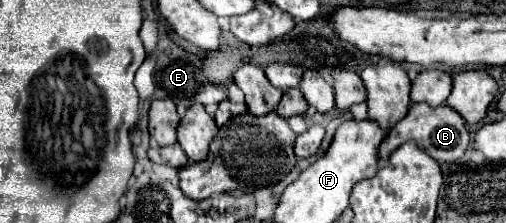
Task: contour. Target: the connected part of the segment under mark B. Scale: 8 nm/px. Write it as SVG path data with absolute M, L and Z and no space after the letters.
M411 104L407 116L403 120L399 120L389 130L387 140L381 142L379 156L383 160L387 160L389 154L395 152L395 148L403 146L407 140L415 140L419 144L419 148L423 148L437 162L447 162L449 164L449 162L457 162L465 154L465 150L467 150L467 146L471 142L471 136L469 136L469 128L467 128L465 120L459 114L455 114L451 110L451 106L443 104L443 106L433 108L429 104Z

